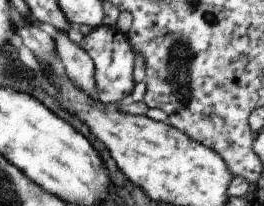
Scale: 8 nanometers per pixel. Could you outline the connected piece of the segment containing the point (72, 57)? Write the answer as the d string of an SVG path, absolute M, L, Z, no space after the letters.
M56 30L53 40L55 51L63 63L66 76L97 101L98 90L93 59L83 50L83 47L69 39L67 31Z

